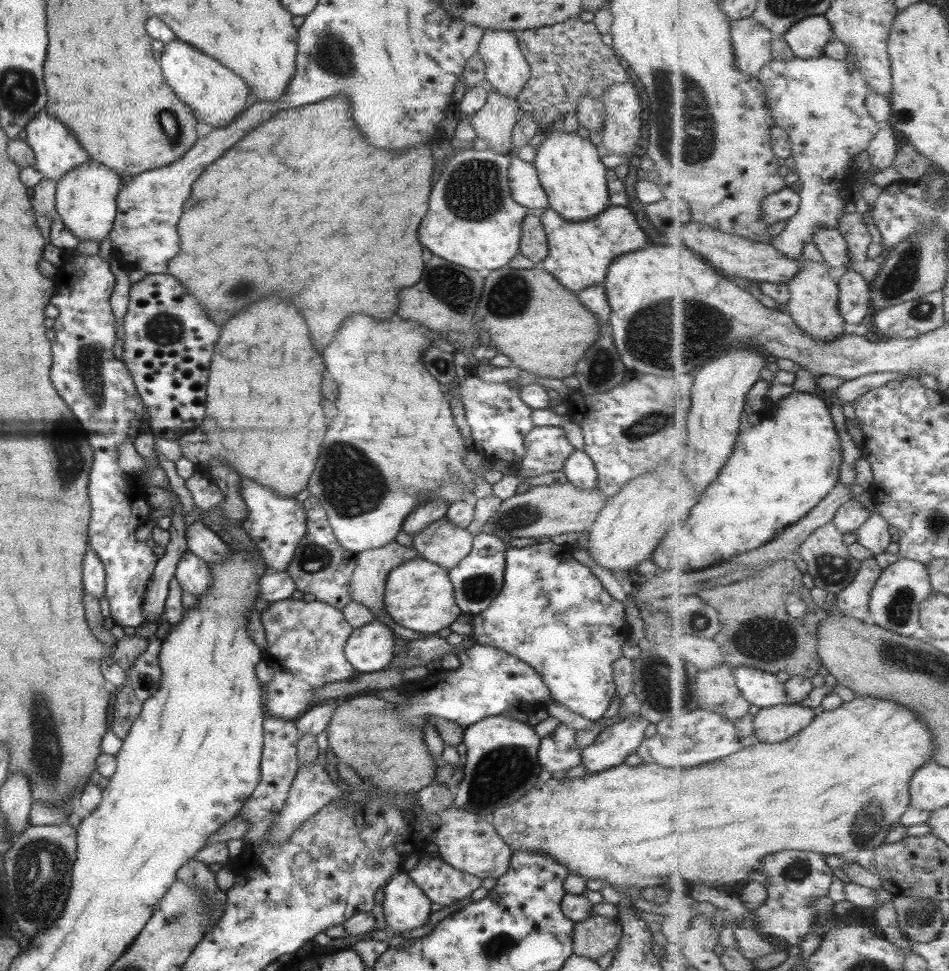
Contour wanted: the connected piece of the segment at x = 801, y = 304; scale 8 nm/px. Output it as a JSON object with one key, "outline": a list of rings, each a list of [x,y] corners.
{"outline":[[[803,261],[801,270],[787,284],[791,293],[791,300],[786,304],[788,313],[806,333],[820,341],[832,341],[850,331],[850,325],[840,311],[838,277],[830,272],[830,267],[827,262]]]}

